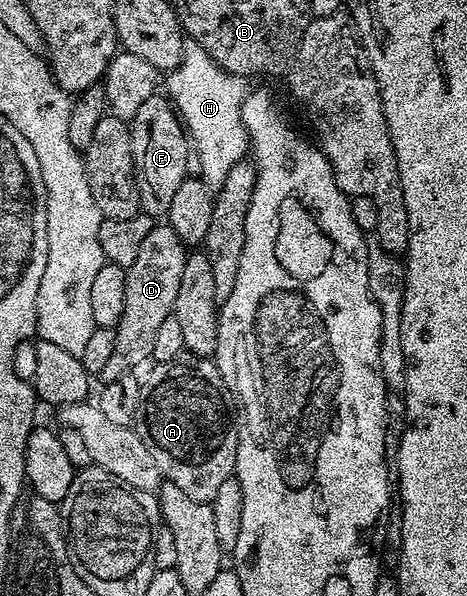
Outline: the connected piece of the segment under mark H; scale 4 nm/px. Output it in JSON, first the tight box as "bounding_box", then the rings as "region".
{"bounding_box":[166,44,250,191],"region":[[[195,44],[185,45],[182,60],[175,68],[167,71],[166,78],[167,97],[180,115],[188,140],[195,143],[198,151],[202,163],[199,177],[206,188],[220,191],[222,184],[226,184],[226,176],[230,176],[230,168],[245,161],[250,150],[242,116],[245,79],[223,70],[202,47]]]}

